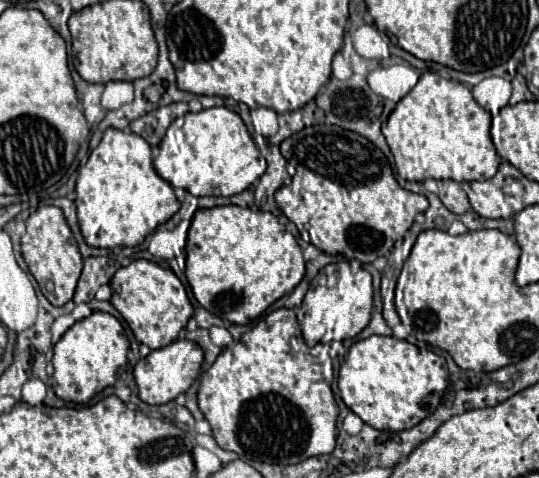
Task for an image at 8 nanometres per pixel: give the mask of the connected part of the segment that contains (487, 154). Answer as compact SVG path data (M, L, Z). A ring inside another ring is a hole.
M423 72L415 88L397 102L395 110L382 124L381 131L393 152L397 174L405 180L489 180L501 160L491 142L491 114L471 96L471 90L435 72Z

